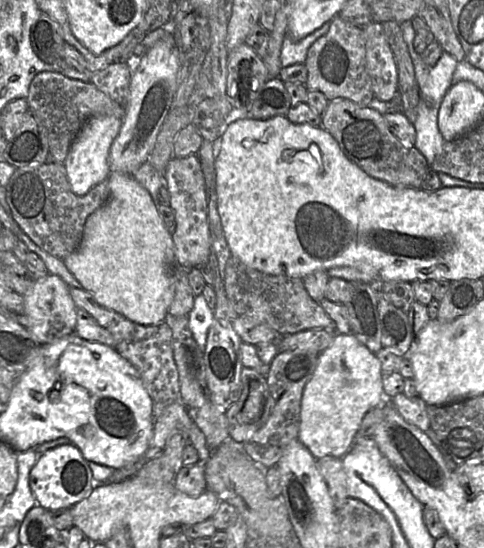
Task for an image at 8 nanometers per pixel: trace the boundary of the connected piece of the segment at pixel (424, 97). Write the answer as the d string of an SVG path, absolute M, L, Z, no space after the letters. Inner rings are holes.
M411 21L401 24L401 28L403 39L407 45L409 55L413 63L415 78L421 92L420 101L417 106L417 116L412 122L416 131L414 147L423 154L430 167L436 156L441 152L443 143L445 142L438 128L438 112L445 94L453 84L452 77L458 62L449 53L443 51L437 63L432 67L428 67L424 63L421 55L417 54L413 48L413 40L416 30L413 28Z

